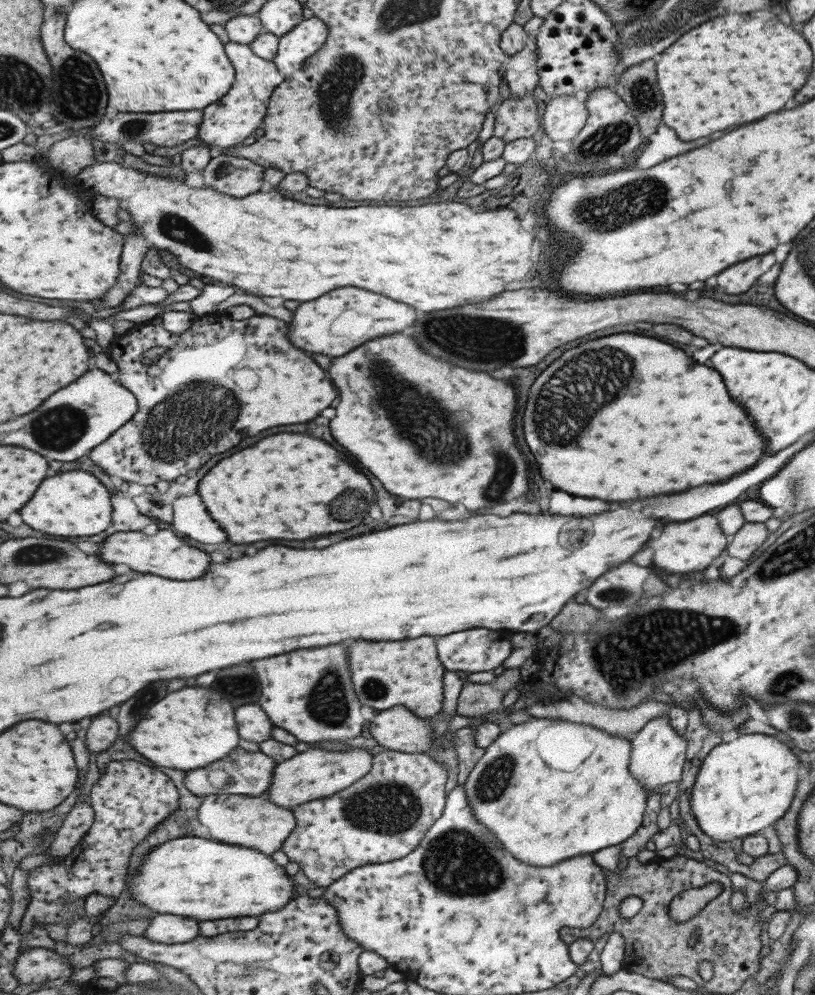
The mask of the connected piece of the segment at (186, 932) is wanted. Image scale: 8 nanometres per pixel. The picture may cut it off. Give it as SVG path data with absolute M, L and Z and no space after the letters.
M161 914L152 920L143 935L155 942L165 944L187 943L202 936L200 922L185 916Z

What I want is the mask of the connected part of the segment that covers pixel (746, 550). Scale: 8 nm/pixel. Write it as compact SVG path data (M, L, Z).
M746 522L735 534L729 536L725 553L731 558L746 562L759 545L767 538L769 532L760 522Z

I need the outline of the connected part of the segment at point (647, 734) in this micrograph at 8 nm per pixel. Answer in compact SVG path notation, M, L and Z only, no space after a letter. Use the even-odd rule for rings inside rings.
M666 714L649 720L633 734L629 741L630 763L628 768L630 775L634 776L634 779L644 787L644 790L648 792L656 786L662 786L667 782L675 783L680 779L685 760L686 742L684 737L674 731Z

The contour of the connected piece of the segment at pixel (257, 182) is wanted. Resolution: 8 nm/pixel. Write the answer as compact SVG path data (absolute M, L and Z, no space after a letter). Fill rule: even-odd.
M221 154L211 159L202 171L204 186L223 194L245 198L266 189L267 168L252 160Z

